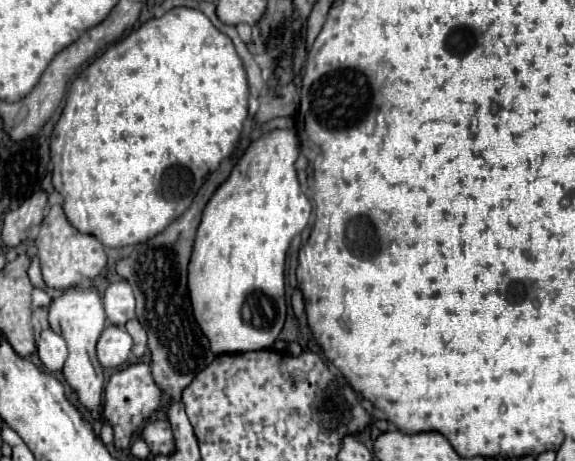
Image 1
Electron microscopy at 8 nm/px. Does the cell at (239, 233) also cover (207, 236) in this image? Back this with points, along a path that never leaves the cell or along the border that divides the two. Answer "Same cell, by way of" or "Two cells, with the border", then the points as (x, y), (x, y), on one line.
Same cell, by way of (223, 237)

